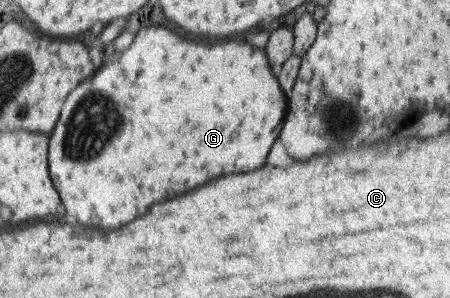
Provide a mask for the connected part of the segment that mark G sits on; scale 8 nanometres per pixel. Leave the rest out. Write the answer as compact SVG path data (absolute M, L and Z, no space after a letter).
M154 27L140 29L126 51L114 53L114 61L106 61L64 101L60 121L50 135L47 162L61 203L78 223L120 227L144 215L154 203L190 191L220 173L248 173L266 163L288 105L288 94L282 93L266 53L236 41L200 45L180 39L164 35L154 45Z

